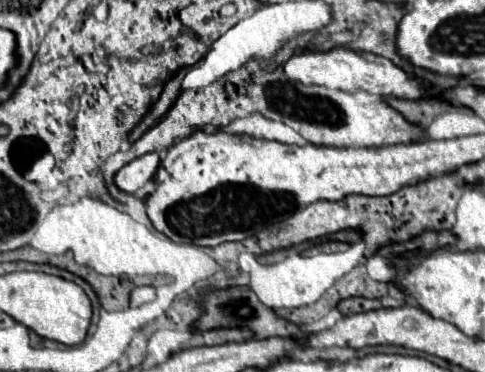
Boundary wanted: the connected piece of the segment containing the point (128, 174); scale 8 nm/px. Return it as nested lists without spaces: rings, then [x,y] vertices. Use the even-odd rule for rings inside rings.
[[[148,152],[130,164],[126,164],[118,174],[116,174],[116,184],[124,192],[138,192],[148,180],[156,176],[156,170],[160,166],[160,156],[158,152]]]

